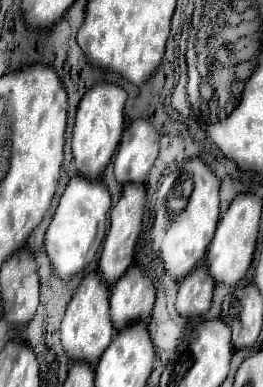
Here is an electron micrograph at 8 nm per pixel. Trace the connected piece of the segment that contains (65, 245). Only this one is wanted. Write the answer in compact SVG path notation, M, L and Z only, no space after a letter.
M72 176L68 180L46 232L46 252L56 276L70 278L82 272L94 260L96 248L100 246L106 230L106 216L110 206L112 198L102 180L88 180L86 176Z

